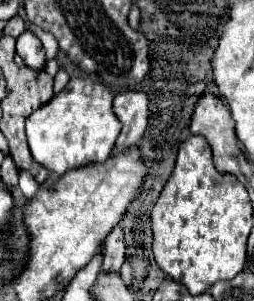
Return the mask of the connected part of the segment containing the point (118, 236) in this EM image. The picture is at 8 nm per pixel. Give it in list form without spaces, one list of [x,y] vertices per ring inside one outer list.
[[[116,224],[112,228],[112,232],[106,236],[104,240],[106,246],[106,254],[104,254],[104,268],[106,270],[120,270],[122,262],[124,262],[124,232],[122,232],[122,224]]]

